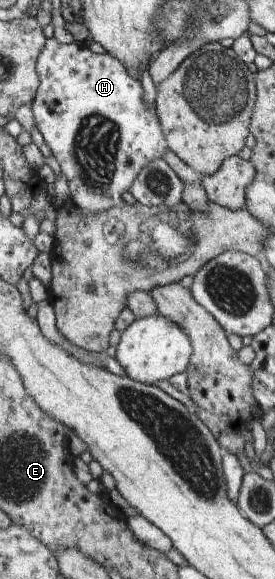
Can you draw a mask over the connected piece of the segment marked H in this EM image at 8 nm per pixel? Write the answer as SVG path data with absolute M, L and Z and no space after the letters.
M55 38L47 39L46 45L38 59L38 75L40 79L38 97L31 103L34 124L41 132L44 142L49 146L49 149L51 149L53 157L57 159L57 163L59 163L61 167L62 174L65 175L65 179L67 179L71 195L70 199L73 201L73 205L75 205L81 213L91 215L101 214L111 208L125 204L123 193L125 193L125 191L131 191L131 186L135 178L139 175L139 172L147 164L155 162L156 160L163 160L169 151L156 109L155 107L148 108L148 105L145 103L144 89L141 85L140 78L131 75L122 61L119 61L107 52L98 54L91 51L88 44L80 43L75 40L72 43L64 44L57 41Z

